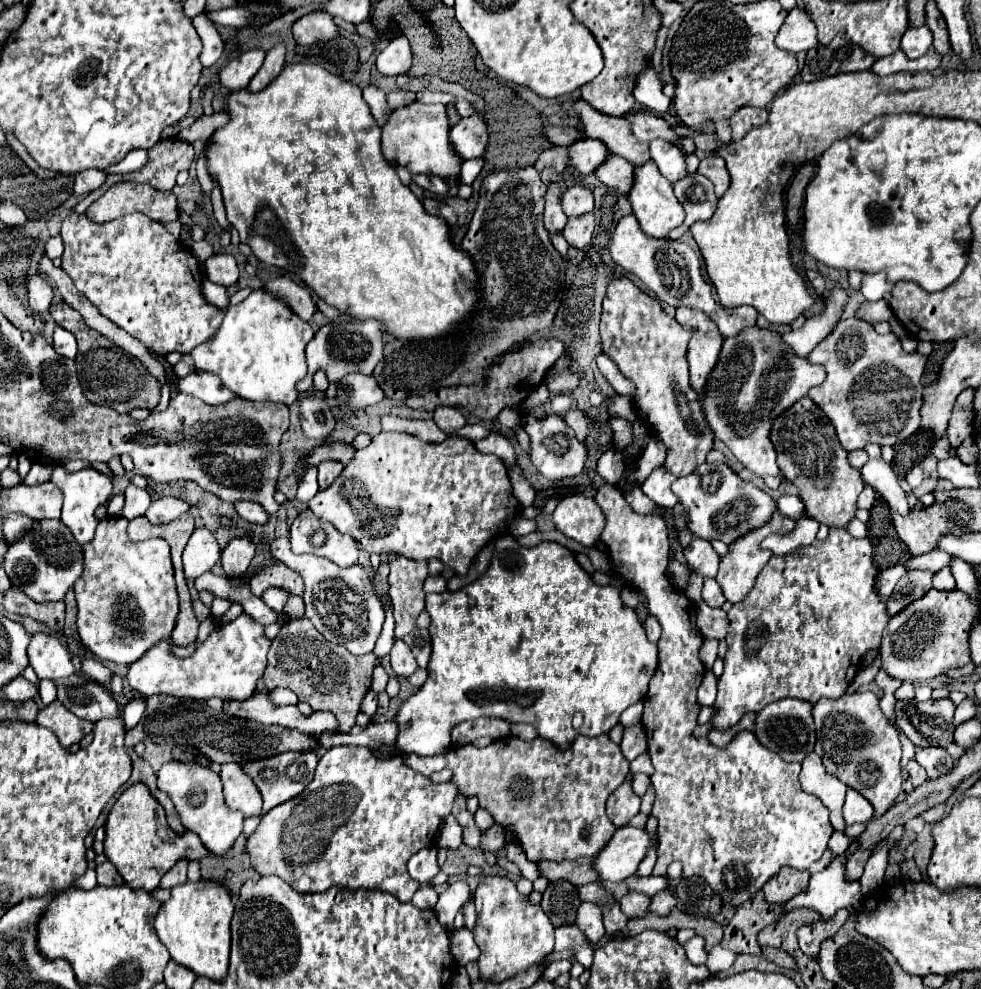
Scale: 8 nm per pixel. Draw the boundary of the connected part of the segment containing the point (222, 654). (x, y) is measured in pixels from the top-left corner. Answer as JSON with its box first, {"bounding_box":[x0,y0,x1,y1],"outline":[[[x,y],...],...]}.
{"bounding_box":[128,614,270,702],"outline":[[[240,614],[236,620],[228,624],[214,622],[216,628],[208,634],[208,638],[196,648],[196,652],[188,658],[178,658],[172,652],[174,642],[170,638],[160,640],[146,656],[128,666],[128,682],[142,696],[174,696],[174,698],[192,698],[206,702],[208,698],[222,700],[248,700],[254,696],[256,682],[264,674],[266,654],[270,648],[270,640],[264,634],[264,626],[250,616]]]}

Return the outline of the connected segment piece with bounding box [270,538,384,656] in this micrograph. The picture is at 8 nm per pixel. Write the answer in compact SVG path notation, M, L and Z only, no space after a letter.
M276 538L270 544L272 556L278 558L282 564L292 568L304 578L306 592L304 592L304 604L306 604L306 616L316 626L316 630L330 642L342 644L352 654L362 656L370 654L376 646L376 640L380 636L382 624L384 624L384 610L374 596L372 582L366 574L366 570L358 564L350 568L338 568L326 558L318 558L312 554L300 554L296 556L290 550L288 538Z

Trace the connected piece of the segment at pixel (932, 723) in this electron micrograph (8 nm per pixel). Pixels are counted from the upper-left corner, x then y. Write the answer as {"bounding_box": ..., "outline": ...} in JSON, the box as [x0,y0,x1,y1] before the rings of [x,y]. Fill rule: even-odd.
{"bounding_box":[896,700,954,746],"outline":[[[952,700],[902,702],[896,704],[896,724],[916,746],[948,746],[952,742],[954,724]]]}

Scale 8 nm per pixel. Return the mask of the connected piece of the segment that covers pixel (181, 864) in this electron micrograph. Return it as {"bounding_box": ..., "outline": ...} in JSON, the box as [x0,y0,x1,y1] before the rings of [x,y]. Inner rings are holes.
{"bounding_box":[160,860,186,888],"outline":[[[178,860],[170,872],[162,878],[160,882],[160,888],[172,888],[172,886],[178,886],[178,884],[184,884],[186,882],[186,860]]]}

